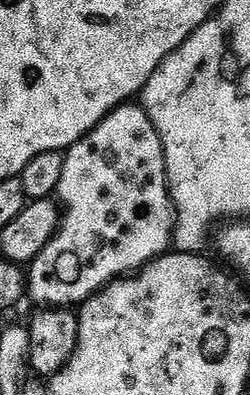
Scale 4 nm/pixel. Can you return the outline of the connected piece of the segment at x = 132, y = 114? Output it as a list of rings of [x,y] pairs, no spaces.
[[[130,101],[109,112],[98,127],[91,129],[78,143],[68,148],[64,152],[64,157],[63,181],[59,181],[56,193],[56,198],[59,200],[59,206],[62,210],[61,226],[53,234],[52,241],[45,246],[43,253],[39,253],[39,257],[33,260],[27,271],[28,298],[30,300],[33,298],[38,303],[36,306],[41,309],[73,309],[78,305],[85,304],[113,280],[132,276],[151,261],[158,259],[160,255],[166,254],[174,246],[177,230],[177,208],[173,205],[173,193],[169,189],[169,174],[165,164],[163,141],[144,106]]]

